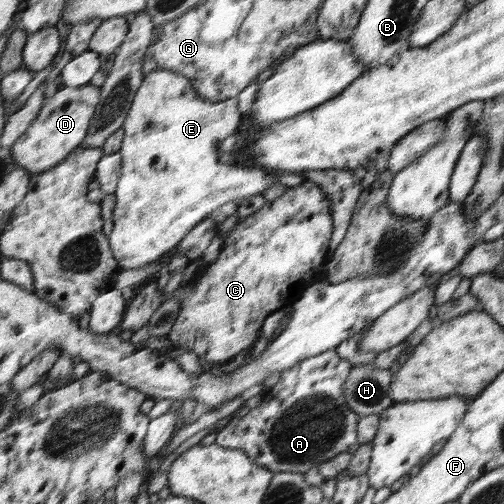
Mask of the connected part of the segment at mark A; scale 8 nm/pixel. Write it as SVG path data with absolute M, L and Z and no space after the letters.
M335 349L313 357L305 358L281 373L279 381L270 391L265 392L261 403L242 417L234 416L218 429L216 442L220 446L244 450L261 467L276 472L305 473L348 452L356 444L356 422L358 416L348 406L342 394L342 385L346 380L352 364L341 358Z

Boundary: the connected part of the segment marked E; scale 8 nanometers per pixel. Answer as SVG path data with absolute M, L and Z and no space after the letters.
M157 70L146 75L124 126L127 133L121 148L123 178L115 193L115 229L109 236L112 250L123 269L142 268L162 259L164 254L177 248L200 222L228 202L236 200L239 205L245 198L262 195L275 184L275 172L257 165L225 165L220 162L220 144L228 136L240 132L243 120L244 115L238 111L237 97L222 102L205 99L196 90L192 79L178 71Z

